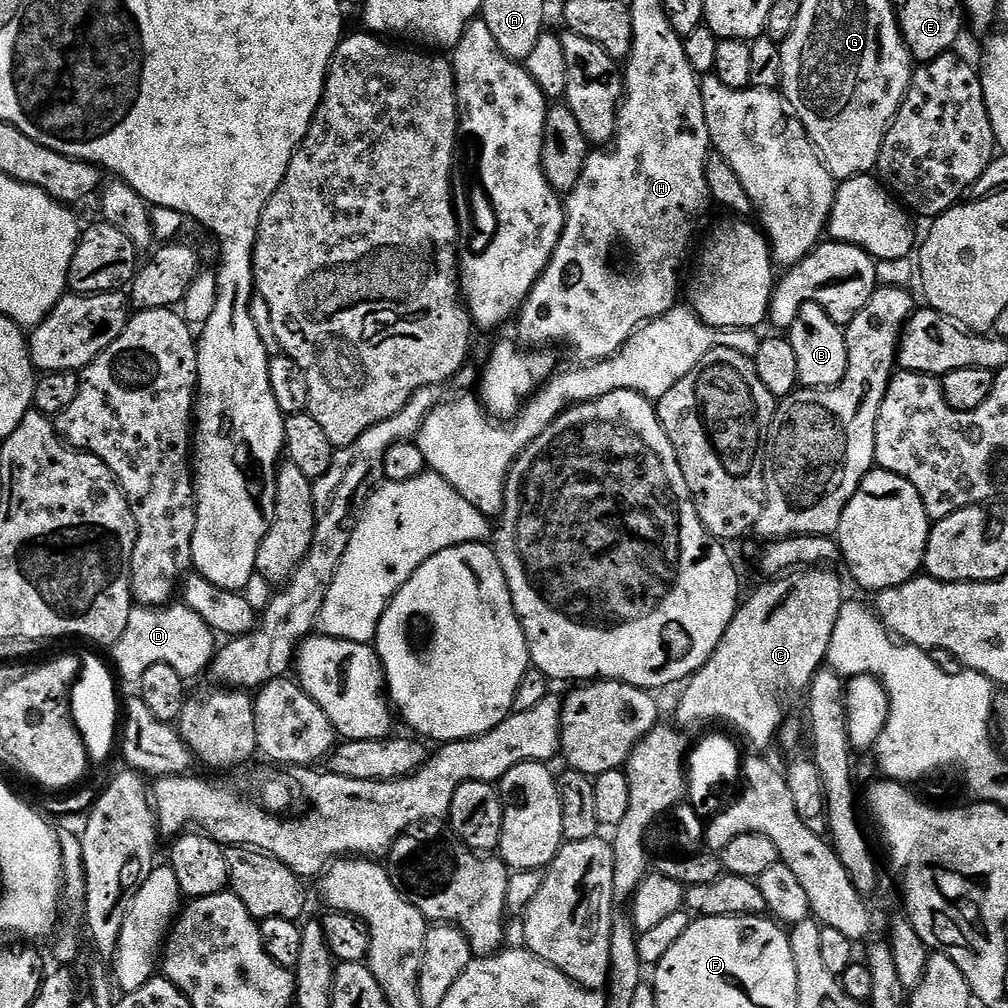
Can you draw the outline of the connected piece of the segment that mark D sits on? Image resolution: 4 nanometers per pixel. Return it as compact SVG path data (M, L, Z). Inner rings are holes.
M173 602L162 608L133 607L130 619L126 621L126 630L122 630L122 638L110 648L115 675L132 686L139 685L142 674L146 674L150 666L159 664L178 670L178 674L185 678L199 672L207 673L217 651L217 633L183 602Z

